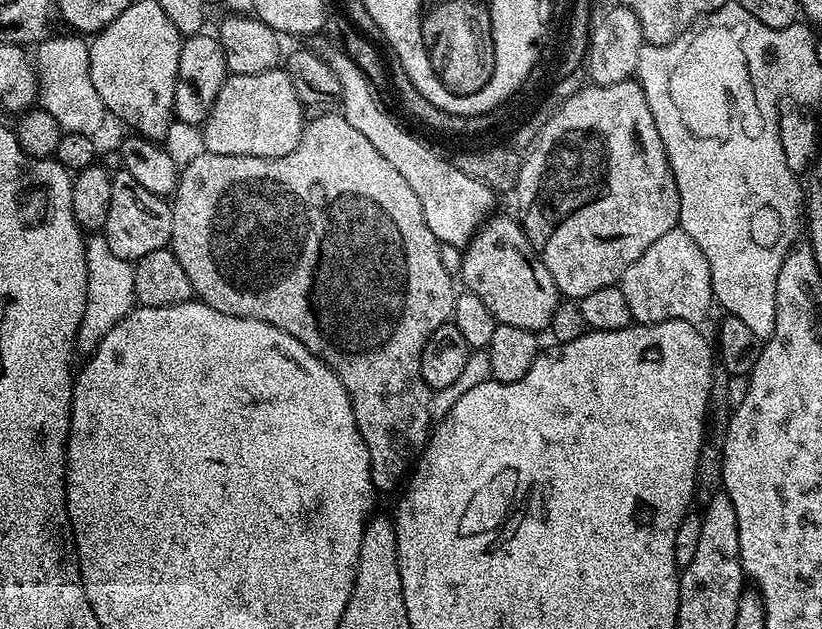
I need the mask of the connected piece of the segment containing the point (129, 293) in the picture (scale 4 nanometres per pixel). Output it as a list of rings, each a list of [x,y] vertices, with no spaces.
[[[92,234],[87,237],[84,245],[86,250],[86,306],[87,310],[82,314],[82,322],[78,326],[75,347],[84,351],[84,354],[91,354],[96,351],[97,346],[102,342],[110,330],[126,314],[130,314],[132,309],[137,307],[136,295],[134,294],[134,267],[129,261],[118,258],[114,250],[106,242],[102,234]]]

